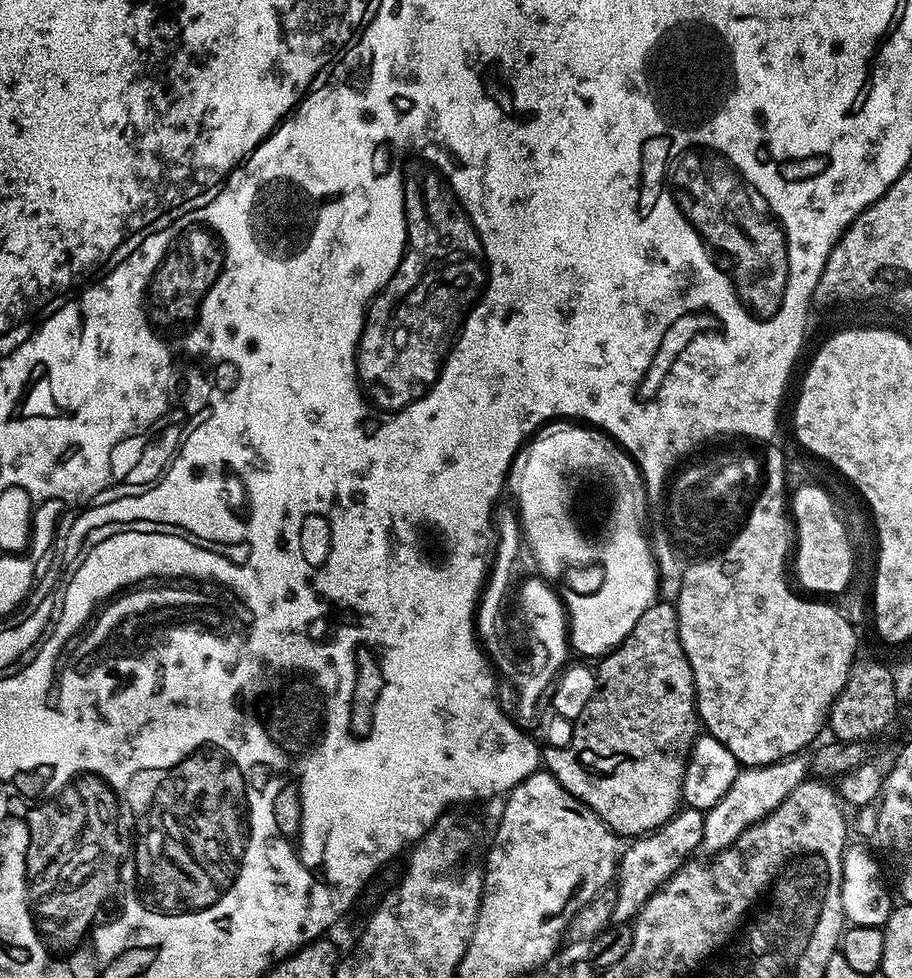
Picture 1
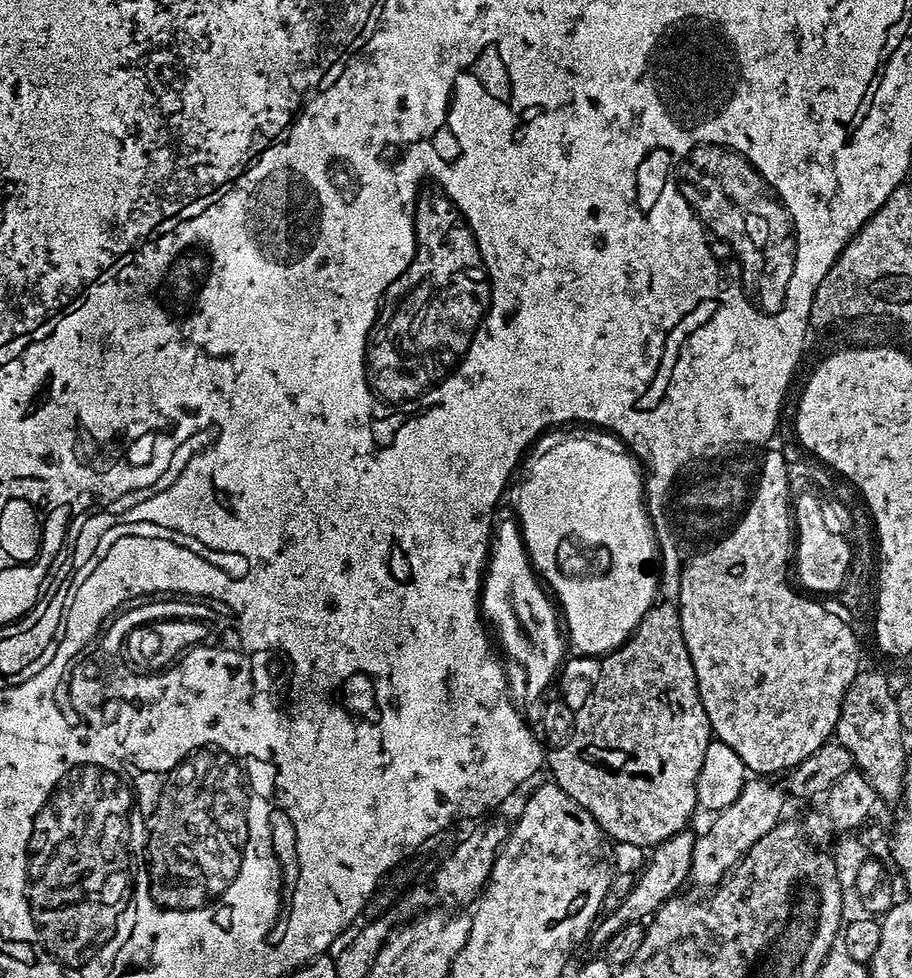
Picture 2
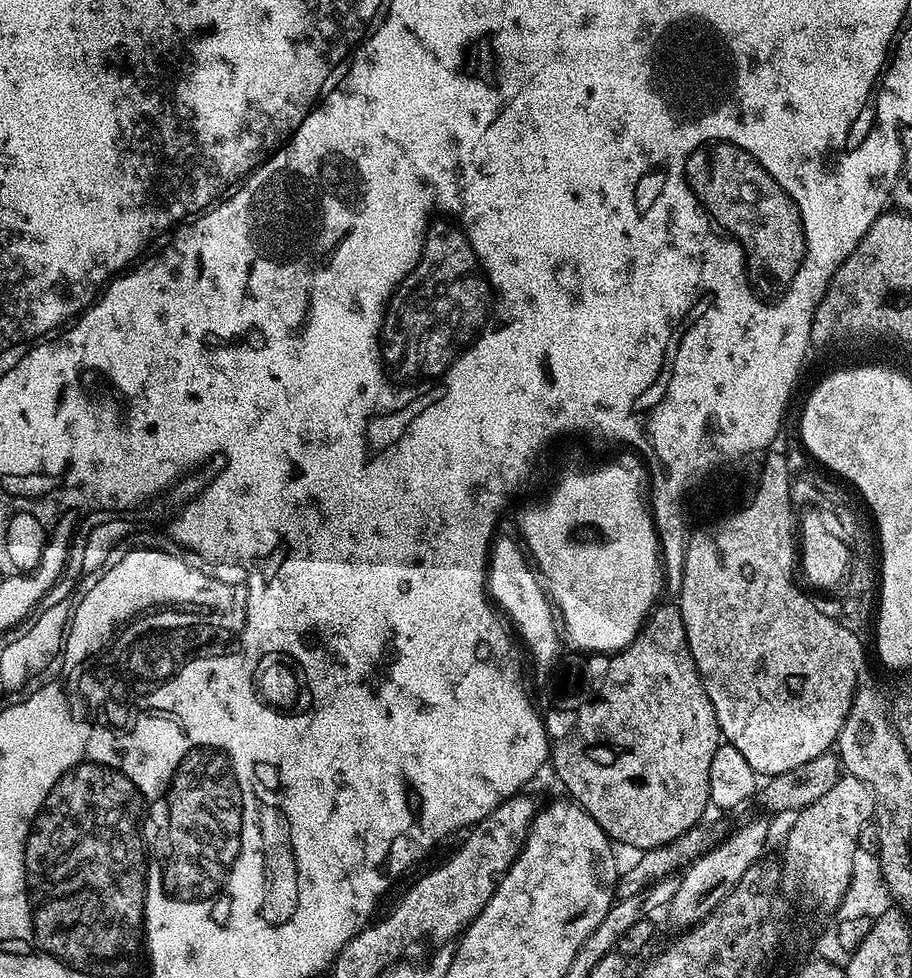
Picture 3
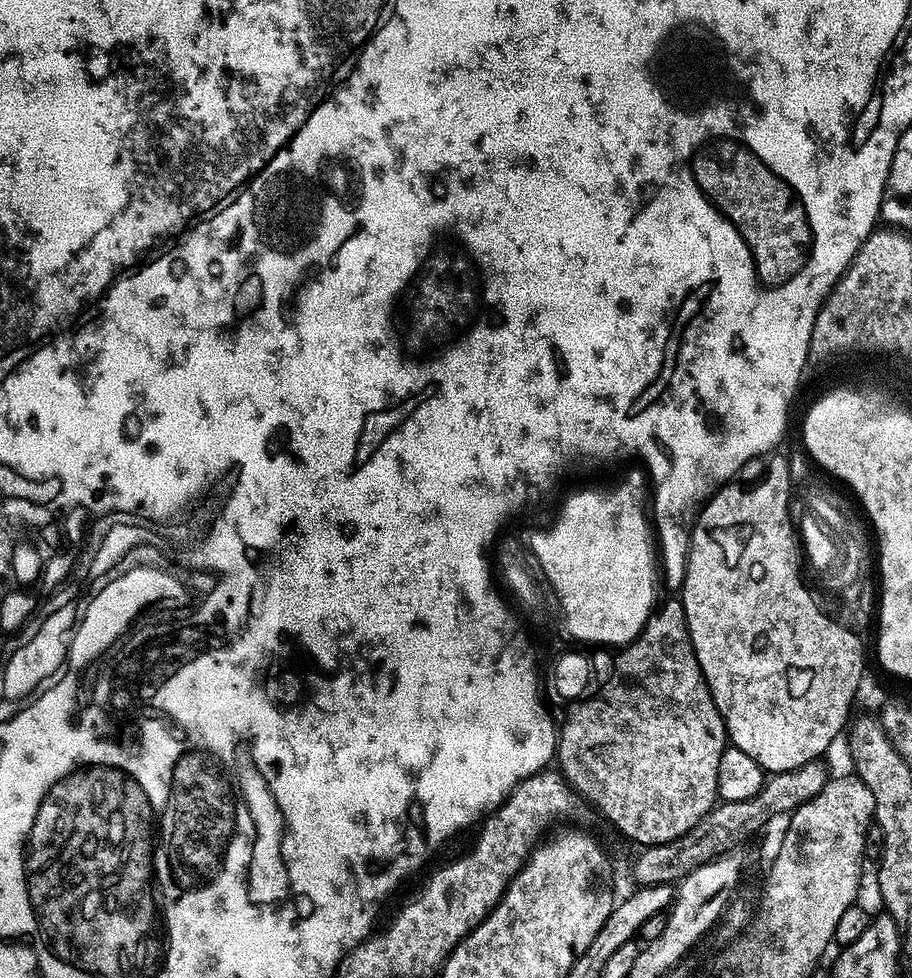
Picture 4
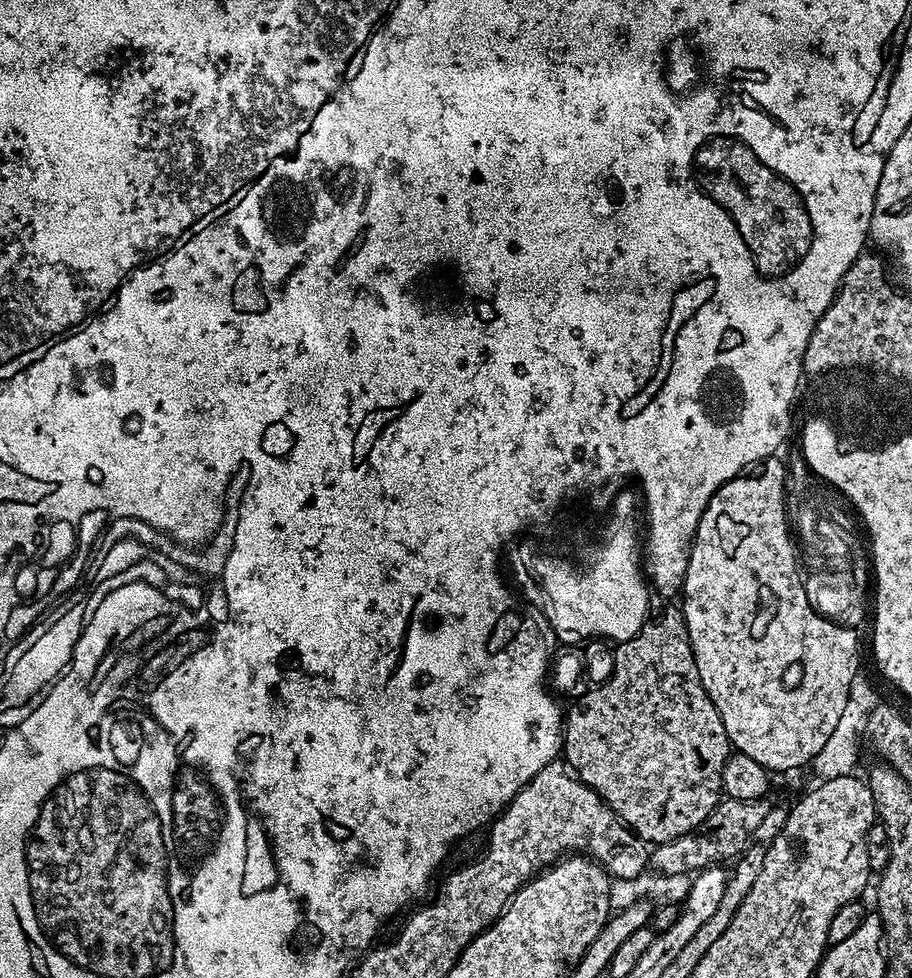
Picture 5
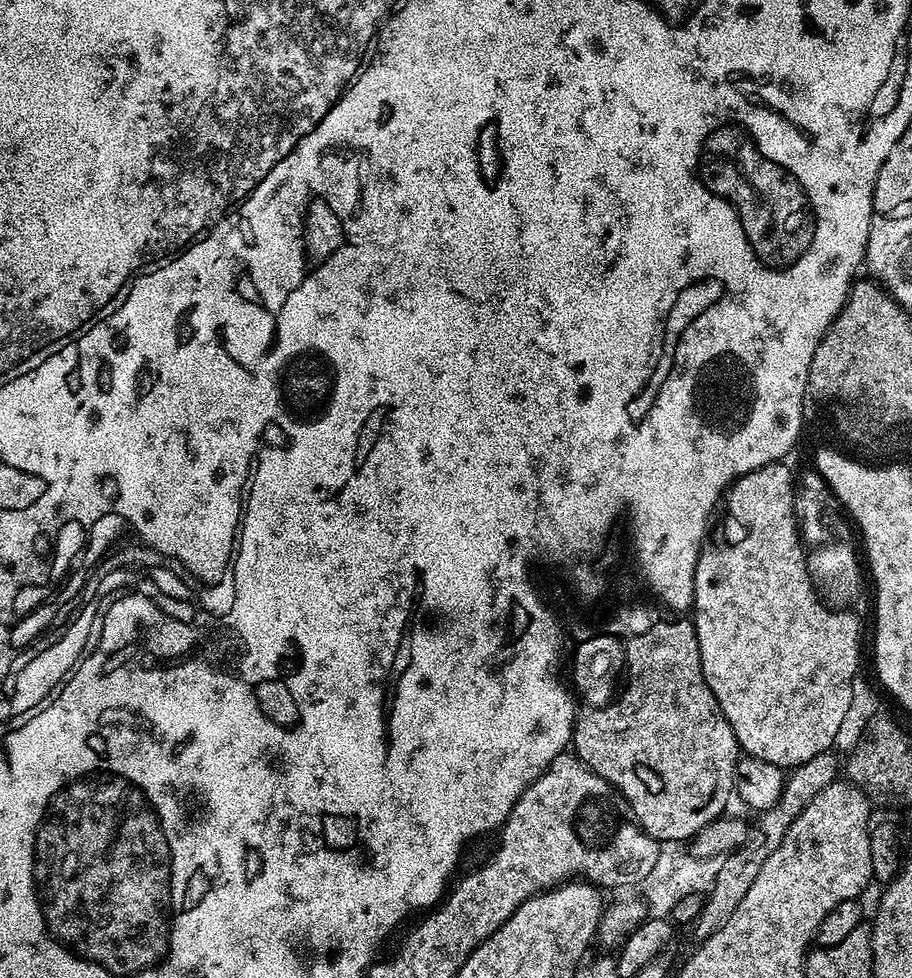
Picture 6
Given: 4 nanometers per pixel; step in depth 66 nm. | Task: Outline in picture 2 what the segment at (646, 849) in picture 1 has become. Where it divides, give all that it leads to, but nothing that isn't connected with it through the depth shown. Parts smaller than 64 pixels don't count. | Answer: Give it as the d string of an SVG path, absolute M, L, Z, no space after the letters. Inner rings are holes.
M685 830L666 838L661 844L651 849L648 865L635 877L635 884L627 895L626 900L613 912L607 913L593 927L590 933L590 944L596 947L596 950L603 949L607 940L612 935L617 934L618 930L632 921L643 921L651 917L652 913L664 903L665 900L671 900L677 895L676 892L683 886L684 880L689 879L692 870L692 855L696 845L697 833L692 830Z

